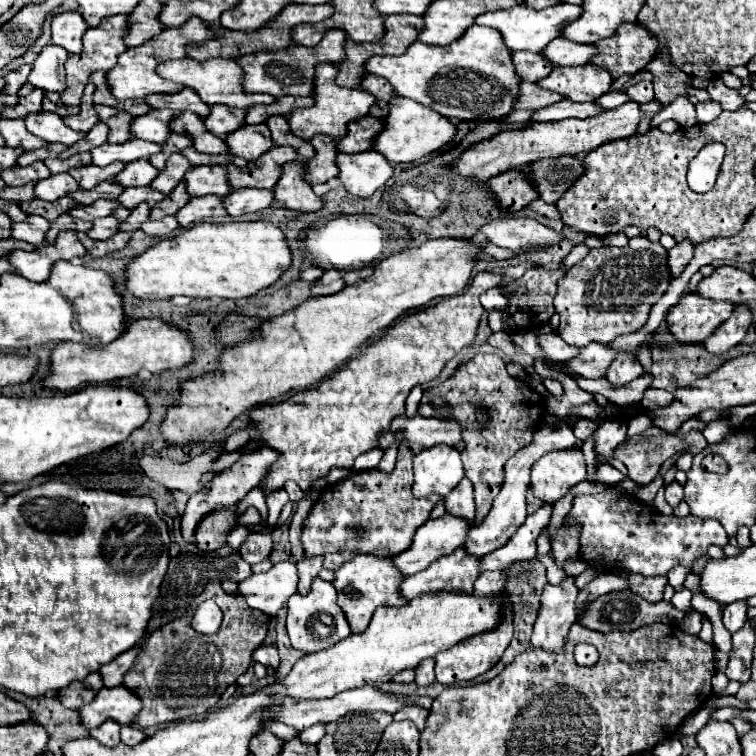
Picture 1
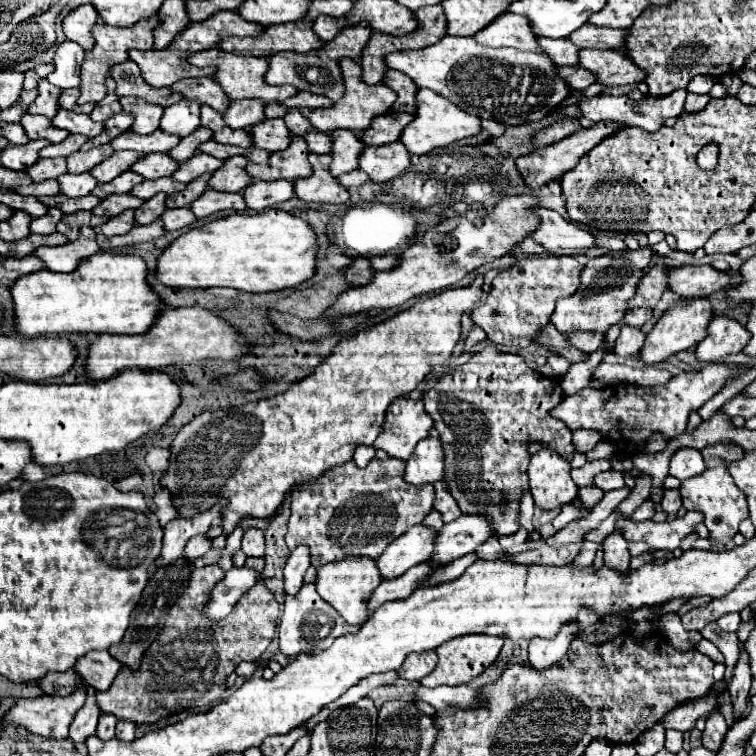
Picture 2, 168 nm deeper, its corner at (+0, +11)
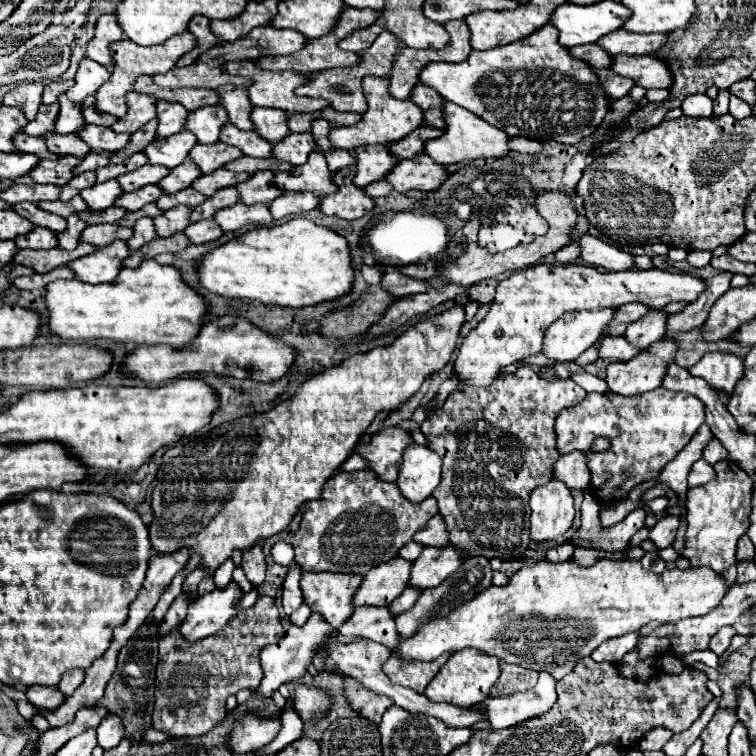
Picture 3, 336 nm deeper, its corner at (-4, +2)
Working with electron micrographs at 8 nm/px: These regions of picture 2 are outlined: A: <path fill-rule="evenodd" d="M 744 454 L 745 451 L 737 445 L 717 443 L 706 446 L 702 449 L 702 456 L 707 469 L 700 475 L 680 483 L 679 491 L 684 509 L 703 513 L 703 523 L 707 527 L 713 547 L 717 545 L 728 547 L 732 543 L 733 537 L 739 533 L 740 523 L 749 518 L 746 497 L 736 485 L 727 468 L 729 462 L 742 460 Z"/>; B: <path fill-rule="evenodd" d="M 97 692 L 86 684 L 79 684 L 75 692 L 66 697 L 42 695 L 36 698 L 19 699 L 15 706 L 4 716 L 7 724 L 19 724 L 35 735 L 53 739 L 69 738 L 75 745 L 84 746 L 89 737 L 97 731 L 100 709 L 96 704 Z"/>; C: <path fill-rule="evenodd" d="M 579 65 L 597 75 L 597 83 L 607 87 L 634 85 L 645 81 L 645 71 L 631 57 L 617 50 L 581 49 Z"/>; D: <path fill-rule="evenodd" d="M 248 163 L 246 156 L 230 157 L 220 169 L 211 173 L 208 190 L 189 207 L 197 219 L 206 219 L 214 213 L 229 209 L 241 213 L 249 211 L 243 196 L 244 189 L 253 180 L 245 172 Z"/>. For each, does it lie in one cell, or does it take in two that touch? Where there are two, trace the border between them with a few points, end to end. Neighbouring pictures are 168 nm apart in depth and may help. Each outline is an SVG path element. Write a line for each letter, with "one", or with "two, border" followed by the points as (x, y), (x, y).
A: one
B: two, border (87, 686), (85, 700), (75, 712), (68, 728), (68, 737)
C: one
D: two, border (209, 188), (226, 191), (242, 193)

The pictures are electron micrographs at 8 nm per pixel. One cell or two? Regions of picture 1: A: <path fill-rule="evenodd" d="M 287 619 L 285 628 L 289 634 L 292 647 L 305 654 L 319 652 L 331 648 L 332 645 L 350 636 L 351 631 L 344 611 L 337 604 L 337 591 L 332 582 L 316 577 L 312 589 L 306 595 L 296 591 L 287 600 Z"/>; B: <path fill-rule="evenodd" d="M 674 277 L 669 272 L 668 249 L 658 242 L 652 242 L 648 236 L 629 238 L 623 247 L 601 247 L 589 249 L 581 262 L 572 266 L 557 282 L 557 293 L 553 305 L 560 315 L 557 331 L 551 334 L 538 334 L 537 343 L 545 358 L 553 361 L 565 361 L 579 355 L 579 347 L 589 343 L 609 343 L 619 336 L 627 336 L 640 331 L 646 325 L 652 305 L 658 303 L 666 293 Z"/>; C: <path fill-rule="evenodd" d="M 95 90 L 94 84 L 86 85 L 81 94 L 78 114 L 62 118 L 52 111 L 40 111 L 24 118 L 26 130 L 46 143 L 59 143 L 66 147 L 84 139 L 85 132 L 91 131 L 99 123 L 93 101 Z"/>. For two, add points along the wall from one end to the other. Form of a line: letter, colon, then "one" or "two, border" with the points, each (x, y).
A: one
B: two, border (557, 331), (567, 343), (578, 347)
C: two, border (61, 119), (74, 130), (84, 132)

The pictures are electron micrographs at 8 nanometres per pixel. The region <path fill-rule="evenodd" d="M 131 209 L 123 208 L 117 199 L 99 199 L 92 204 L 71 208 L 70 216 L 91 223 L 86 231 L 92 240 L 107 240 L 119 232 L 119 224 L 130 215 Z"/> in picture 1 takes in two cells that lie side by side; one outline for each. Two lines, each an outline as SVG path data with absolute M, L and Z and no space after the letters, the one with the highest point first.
M99 199L90 205L79 205L69 211L70 216L73 218L82 219L90 223L100 217L108 216L113 216L118 221L123 221L128 218L130 212L131 209L123 208L123 205L118 203L117 199Z
M113 216L100 217L91 222L90 230L85 233L92 240L107 240L110 236L115 236L116 232L119 232L120 223L121 221L113 218Z

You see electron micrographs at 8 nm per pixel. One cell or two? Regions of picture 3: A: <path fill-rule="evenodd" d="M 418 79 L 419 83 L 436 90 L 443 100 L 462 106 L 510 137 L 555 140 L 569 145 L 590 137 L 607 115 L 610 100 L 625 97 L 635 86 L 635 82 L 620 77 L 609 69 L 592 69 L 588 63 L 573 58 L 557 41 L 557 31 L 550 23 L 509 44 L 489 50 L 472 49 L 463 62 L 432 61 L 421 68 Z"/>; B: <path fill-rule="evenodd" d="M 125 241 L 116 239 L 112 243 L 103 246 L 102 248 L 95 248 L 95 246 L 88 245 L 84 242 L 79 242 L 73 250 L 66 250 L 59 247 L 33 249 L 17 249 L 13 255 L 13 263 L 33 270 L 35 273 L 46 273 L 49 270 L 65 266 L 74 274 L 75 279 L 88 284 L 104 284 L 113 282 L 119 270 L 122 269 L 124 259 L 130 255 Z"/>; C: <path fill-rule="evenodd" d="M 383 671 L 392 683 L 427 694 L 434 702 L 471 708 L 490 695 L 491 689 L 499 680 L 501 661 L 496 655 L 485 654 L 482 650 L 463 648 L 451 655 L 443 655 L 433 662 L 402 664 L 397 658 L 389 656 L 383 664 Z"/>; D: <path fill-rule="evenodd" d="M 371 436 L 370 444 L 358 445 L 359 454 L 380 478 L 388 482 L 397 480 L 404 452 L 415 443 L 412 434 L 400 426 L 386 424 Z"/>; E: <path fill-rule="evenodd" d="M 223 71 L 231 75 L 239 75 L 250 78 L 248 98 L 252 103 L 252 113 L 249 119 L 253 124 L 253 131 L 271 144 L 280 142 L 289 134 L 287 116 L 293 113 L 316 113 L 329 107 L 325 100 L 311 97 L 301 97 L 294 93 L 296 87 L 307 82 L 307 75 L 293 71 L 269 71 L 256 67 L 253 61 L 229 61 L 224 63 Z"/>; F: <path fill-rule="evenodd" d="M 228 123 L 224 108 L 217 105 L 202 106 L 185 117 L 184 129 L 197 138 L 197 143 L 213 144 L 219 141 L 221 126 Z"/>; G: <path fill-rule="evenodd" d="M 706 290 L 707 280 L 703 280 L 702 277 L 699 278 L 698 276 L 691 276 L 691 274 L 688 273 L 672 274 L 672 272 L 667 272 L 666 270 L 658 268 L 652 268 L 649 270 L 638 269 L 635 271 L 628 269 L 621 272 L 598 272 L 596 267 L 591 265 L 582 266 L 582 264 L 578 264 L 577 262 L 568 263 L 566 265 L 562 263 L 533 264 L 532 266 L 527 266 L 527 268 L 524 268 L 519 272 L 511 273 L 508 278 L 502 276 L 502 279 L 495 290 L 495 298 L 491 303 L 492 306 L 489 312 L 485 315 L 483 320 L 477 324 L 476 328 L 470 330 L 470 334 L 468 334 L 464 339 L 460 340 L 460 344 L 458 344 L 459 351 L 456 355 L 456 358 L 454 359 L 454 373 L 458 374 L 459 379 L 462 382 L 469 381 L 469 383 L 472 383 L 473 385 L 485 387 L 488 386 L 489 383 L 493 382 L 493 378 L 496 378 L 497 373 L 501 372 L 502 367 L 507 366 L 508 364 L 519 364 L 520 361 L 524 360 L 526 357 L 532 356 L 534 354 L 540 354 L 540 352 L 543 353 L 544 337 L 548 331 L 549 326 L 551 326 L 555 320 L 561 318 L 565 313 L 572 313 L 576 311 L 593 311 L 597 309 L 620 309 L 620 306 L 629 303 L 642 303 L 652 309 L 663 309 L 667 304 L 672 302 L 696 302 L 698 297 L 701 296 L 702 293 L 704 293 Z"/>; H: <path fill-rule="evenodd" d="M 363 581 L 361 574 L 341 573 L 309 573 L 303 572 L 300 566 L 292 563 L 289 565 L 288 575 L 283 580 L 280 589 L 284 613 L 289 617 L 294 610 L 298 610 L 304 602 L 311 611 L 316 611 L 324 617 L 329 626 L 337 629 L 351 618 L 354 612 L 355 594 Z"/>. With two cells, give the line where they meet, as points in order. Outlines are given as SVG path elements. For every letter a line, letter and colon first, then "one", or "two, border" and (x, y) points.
A: two, border (593, 69), (592, 71), (597, 78), (601, 90), (609, 100)
B: two, border (96, 249), (91, 253), (76, 257), (66, 264)
C: two, border (449, 655), (427, 684), (423, 690), (424, 692)
D: one
E: two, border (253, 107), (279, 108), (288, 114)
F: one
G: one
H: two, border (303, 572), (298, 583), (304, 601)

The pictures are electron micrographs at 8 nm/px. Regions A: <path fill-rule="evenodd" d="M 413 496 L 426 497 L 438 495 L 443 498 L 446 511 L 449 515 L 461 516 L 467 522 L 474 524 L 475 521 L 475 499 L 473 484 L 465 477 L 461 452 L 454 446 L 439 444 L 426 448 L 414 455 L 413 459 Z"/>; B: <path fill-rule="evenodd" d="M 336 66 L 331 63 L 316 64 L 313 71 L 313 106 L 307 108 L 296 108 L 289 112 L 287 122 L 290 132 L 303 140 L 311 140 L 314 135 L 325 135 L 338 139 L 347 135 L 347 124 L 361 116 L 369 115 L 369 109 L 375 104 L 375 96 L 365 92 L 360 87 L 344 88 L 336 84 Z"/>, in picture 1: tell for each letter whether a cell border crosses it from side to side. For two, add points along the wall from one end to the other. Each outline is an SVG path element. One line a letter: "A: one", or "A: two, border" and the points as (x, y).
A: two, border (465, 477), (453, 488), (442, 497)
B: one

